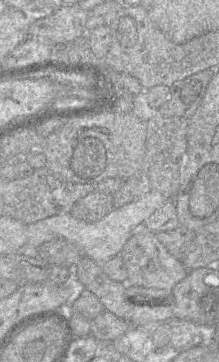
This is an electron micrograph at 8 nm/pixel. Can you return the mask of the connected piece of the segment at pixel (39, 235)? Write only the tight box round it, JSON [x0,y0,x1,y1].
[27,190,172,263]

